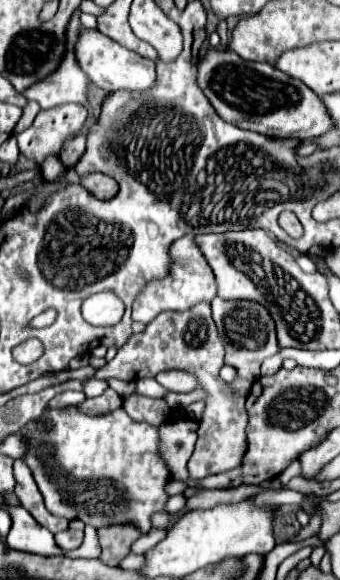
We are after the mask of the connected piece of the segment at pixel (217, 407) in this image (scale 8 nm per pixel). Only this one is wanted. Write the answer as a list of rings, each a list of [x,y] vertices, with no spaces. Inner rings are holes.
[[[197,303],[187,311],[163,311],[155,317],[141,333],[133,333],[133,337],[117,351],[115,359],[109,361],[105,367],[97,369],[95,379],[125,379],[137,381],[143,377],[155,377],[159,371],[187,371],[197,377],[199,389],[207,393],[205,397],[205,411],[199,421],[199,439],[189,459],[189,473],[195,479],[203,479],[207,475],[217,475],[223,471],[231,471],[243,459],[247,451],[245,429],[247,429],[247,411],[245,411],[245,397],[235,393],[229,383],[219,377],[225,351],[223,339],[217,333],[217,327],[211,317],[209,303]]]

